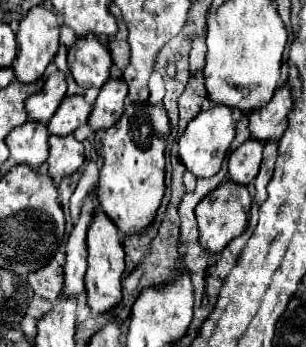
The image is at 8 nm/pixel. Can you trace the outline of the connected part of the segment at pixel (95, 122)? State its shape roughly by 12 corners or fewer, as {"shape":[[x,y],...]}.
{"shape":[[110,78],[88,118],[92,130],[112,126],[124,112],[128,86]]}

